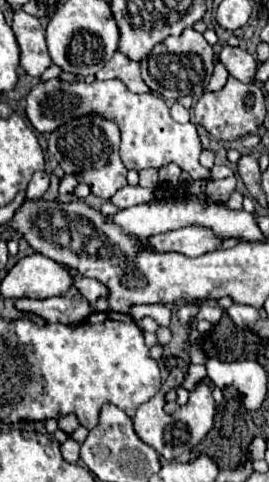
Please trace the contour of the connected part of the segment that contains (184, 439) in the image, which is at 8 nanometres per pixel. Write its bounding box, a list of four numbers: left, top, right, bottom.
[132,368,216,460]

